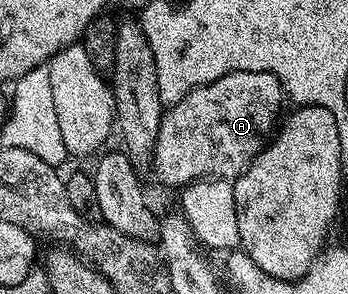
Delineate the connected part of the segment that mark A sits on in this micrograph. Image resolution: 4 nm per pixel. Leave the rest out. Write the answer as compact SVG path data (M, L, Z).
M237 71L216 81L192 89L179 103L163 114L160 133L156 137L152 171L162 183L181 189L199 180L233 181L269 144L280 123L284 92L282 82L272 73L263 71Z

